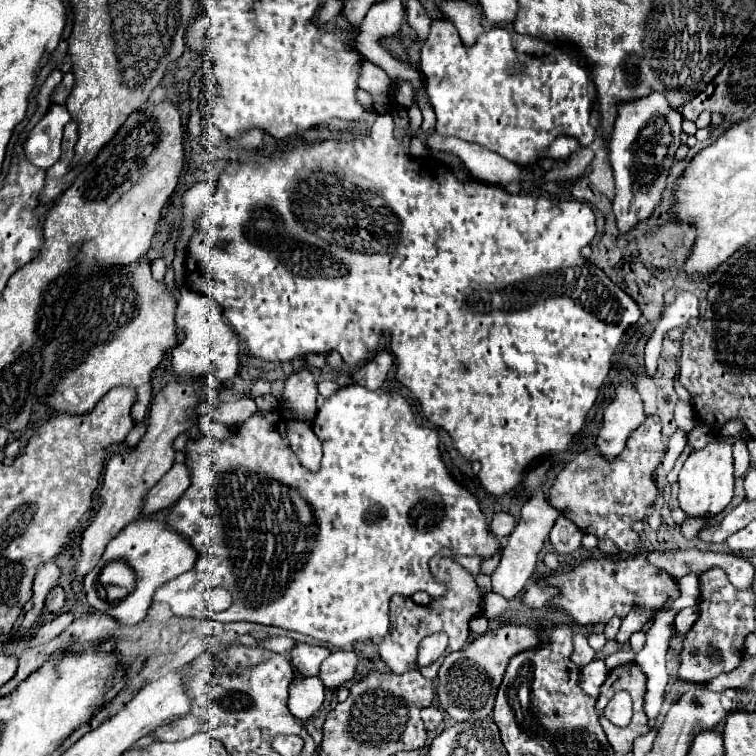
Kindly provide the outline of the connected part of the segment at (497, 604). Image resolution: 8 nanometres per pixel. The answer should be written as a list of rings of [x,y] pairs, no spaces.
[[[490,592],[484,597],[484,614],[488,619],[501,615],[504,612],[504,607],[507,606],[508,600],[497,593]]]

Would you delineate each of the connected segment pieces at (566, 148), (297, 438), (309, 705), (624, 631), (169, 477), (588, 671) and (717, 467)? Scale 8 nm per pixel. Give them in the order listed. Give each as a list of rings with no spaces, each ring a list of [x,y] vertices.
[[[562,135],[562,137],[558,137],[558,139],[548,147],[548,157],[554,157],[554,159],[558,159],[558,161],[564,161],[564,159],[568,159],[572,153],[576,153],[580,147],[582,147],[582,145],[578,143],[578,139]]]
[[[288,421],[286,433],[288,433],[290,447],[298,455],[300,463],[308,467],[312,473],[316,473],[322,461],[322,445],[320,439],[314,435],[312,425],[302,421]]]
[[[296,677],[290,685],[290,699],[288,707],[290,711],[300,717],[302,721],[308,721],[322,705],[324,701],[324,685],[318,677]]]
[[[634,611],[634,615],[628,615],[624,621],[622,621],[622,627],[620,627],[620,633],[616,637],[618,643],[626,643],[630,639],[632,633],[640,631],[642,625],[650,619],[650,615],[640,615],[642,611]]]
[[[176,465],[150,489],[150,495],[146,495],[146,505],[142,513],[156,513],[164,507],[172,505],[190,485],[190,469],[188,465]]]
[[[594,659],[594,661],[588,663],[586,667],[582,667],[582,679],[580,679],[582,689],[584,689],[590,697],[596,699],[596,697],[600,695],[600,687],[604,685],[606,677],[608,677],[608,669],[606,669],[604,661],[602,661],[602,659]]]
[[[712,441],[704,449],[692,451],[680,471],[680,507],[692,517],[714,517],[726,509],[734,495],[734,467],[732,467],[732,445],[726,441]]]

